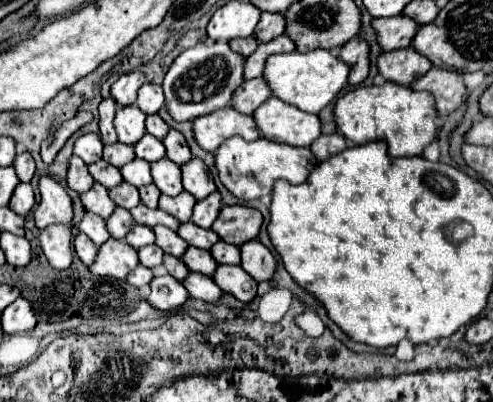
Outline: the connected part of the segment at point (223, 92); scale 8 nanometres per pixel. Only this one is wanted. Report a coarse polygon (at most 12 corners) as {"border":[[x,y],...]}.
{"border":[[203,41],[173,61],[167,111],[189,121],[229,105],[245,57]]}

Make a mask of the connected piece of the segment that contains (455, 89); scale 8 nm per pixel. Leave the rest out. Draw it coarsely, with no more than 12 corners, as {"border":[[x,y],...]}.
{"border":[[435,69],[411,87],[433,93],[439,113],[459,109],[463,73]]}

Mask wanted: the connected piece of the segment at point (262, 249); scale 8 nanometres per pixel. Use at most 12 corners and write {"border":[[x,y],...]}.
{"border":[[259,239],[241,245],[241,267],[255,281],[275,275],[277,259]]}

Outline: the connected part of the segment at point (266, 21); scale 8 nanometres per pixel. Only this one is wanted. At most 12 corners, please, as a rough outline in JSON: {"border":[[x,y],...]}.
{"border":[[263,13],[255,37],[271,41],[285,31],[283,13]]}

